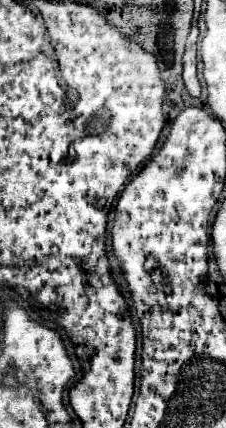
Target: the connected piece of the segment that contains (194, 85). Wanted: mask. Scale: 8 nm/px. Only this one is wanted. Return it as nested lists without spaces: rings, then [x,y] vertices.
[[[196,22],[192,24],[192,30],[186,40],[186,52],[184,52],[184,84],[192,96],[200,96],[200,80],[196,76],[196,40],[198,40],[198,26]]]

